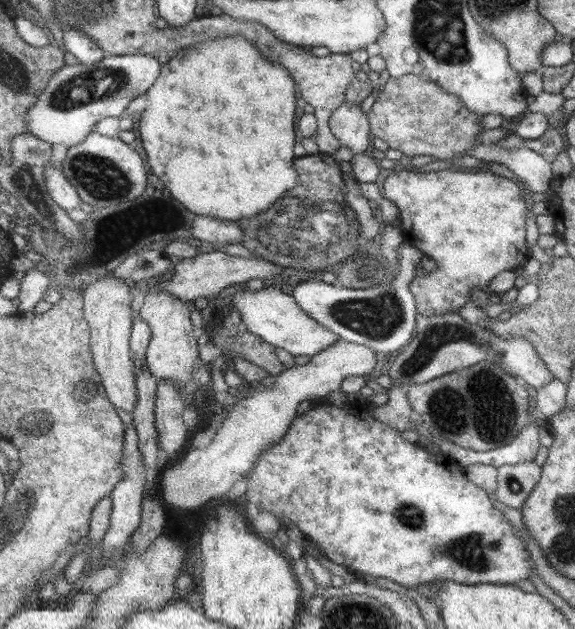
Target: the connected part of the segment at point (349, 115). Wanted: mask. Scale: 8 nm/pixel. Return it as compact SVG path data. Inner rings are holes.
M343 103L329 118L330 133L353 152L353 156L367 151L369 146L368 116L361 112L361 106Z

